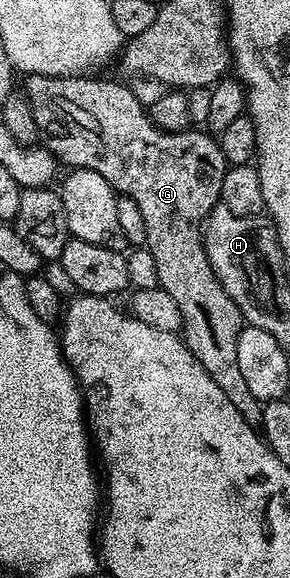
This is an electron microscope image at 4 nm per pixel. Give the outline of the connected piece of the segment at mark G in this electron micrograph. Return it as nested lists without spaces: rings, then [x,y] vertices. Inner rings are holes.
[[[89,74],[30,75],[26,79],[29,81],[23,92],[34,112],[40,143],[62,165],[69,164],[70,169],[90,168],[95,170],[95,174],[103,174],[114,192],[130,196],[137,203],[143,213],[143,223],[147,225],[144,247],[148,248],[151,258],[155,258],[155,266],[159,266],[159,287],[167,290],[179,306],[181,332],[186,346],[203,370],[215,378],[219,390],[235,402],[235,410],[243,414],[245,421],[254,426],[260,425],[262,401],[256,400],[251,390],[247,390],[247,382],[239,371],[239,334],[243,327],[241,311],[235,302],[231,302],[219,278],[215,278],[215,270],[211,270],[201,229],[209,213],[217,207],[223,190],[227,165],[220,143],[205,130],[164,132],[156,128],[146,105],[141,103],[132,87],[129,89],[127,85],[116,84],[113,80],[92,80],[91,77]]]

